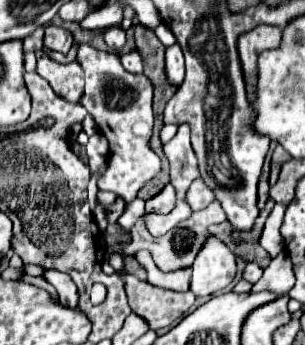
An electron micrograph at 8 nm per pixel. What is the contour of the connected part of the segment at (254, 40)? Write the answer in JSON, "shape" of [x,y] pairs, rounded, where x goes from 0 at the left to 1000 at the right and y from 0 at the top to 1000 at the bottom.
{"shape":[[[852,72],[852,78],[800,96],[780,113],[780,148],[787,148],[787,177],[793,177],[813,293],[833,293],[833,252],[839,252],[839,229],[846,229],[846,188],[839,188],[846,159],[872,142],[918,136],[918,119],[925,119],[925,84],[879,78],[879,72]]]}

